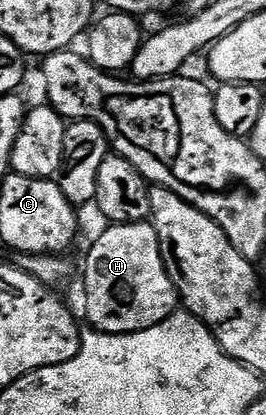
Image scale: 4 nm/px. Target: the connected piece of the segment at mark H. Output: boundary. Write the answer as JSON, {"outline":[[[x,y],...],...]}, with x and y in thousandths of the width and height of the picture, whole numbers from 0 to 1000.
{"outline":[[[575,535],[432,537],[402,545],[402,549],[402,557],[342,590],[338,607],[323,614],[323,759],[338,766],[335,786],[350,795],[380,798],[387,807],[477,807],[481,802],[511,802],[515,798],[556,793],[590,778],[609,778],[635,759],[654,757],[677,723],[665,701],[654,696],[654,682],[639,672],[639,660],[624,655],[624,641],[609,627],[609,593],[594,578],[594,564]]]}

